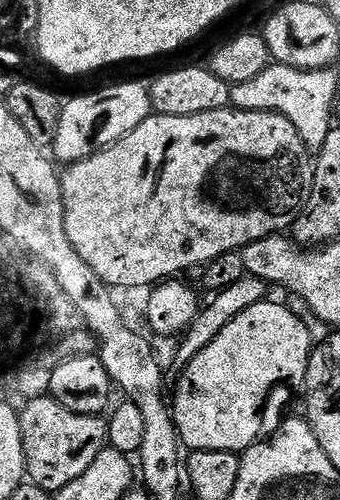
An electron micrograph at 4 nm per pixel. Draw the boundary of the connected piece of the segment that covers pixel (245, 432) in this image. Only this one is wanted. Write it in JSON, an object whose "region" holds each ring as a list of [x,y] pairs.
{"region":[[[262,302],[251,306],[251,310],[243,310],[243,314],[239,314],[239,318],[235,318],[227,327],[224,328],[207,346],[207,350],[199,350],[199,354],[195,354],[195,358],[191,358],[189,364],[184,365],[180,369],[181,377],[177,380],[177,393],[171,396],[171,411],[173,421],[177,427],[177,437],[181,440],[182,445],[189,452],[202,452],[203,450],[227,450],[228,452],[244,453],[246,448],[256,444],[262,435],[261,427],[264,426],[265,420],[261,417],[261,411],[265,408],[265,403],[269,400],[273,388],[277,388],[280,384],[297,384],[304,385],[305,375],[309,369],[309,357],[313,355],[314,343],[311,334],[307,330],[305,322],[298,318],[293,311],[284,303],[269,304],[270,302]]]}

